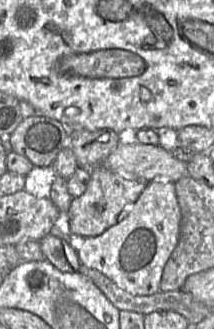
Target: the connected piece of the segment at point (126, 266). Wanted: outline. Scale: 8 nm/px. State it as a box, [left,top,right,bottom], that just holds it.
[77,180,180,295]

